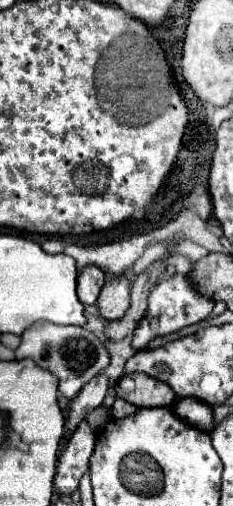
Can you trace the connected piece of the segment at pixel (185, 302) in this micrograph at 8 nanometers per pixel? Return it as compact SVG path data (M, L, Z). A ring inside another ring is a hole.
M172 276L164 282L160 282L158 286L154 286L154 290L150 292L148 296L148 310L146 310L146 318L142 318L140 326L136 328L134 332L134 338L132 338L132 348L136 352L140 350L146 350L148 344L156 338L156 336L166 336L166 334L172 334L174 330L182 330L184 326L190 326L190 324L196 324L200 320L204 320L214 308L214 302L202 298L198 292L192 290L190 282L186 280L186 276ZM148 316L156 318L156 326L152 326L148 322Z

